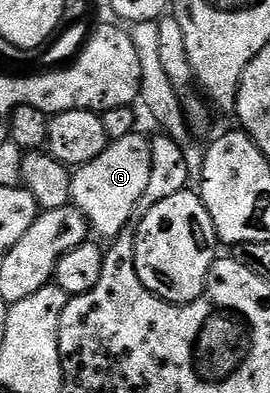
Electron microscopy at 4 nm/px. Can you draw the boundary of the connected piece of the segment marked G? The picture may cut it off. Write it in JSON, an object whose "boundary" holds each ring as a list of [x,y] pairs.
{"boundary":[[[132,133],[108,142],[105,153],[78,168],[71,176],[71,198],[74,206],[87,218],[90,230],[104,235],[107,241],[116,239],[136,218],[135,206],[149,185],[151,144],[139,133]]]}

